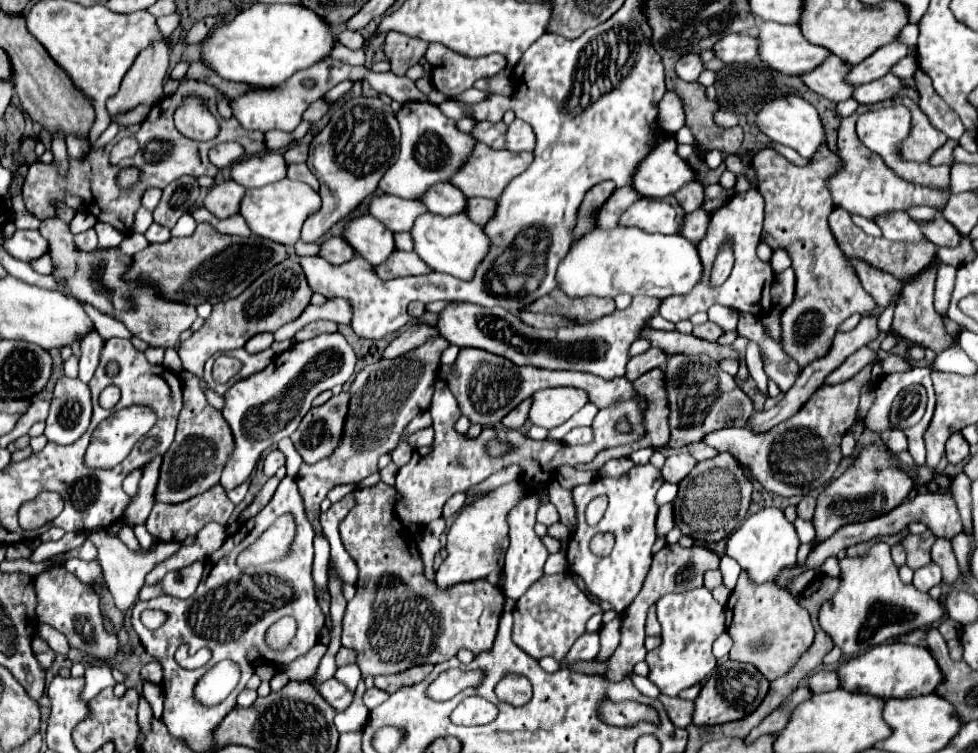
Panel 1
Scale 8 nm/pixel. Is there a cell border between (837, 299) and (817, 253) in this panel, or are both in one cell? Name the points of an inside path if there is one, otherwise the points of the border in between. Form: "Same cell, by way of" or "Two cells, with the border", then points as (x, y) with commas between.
Same cell, by way of (829, 292)

